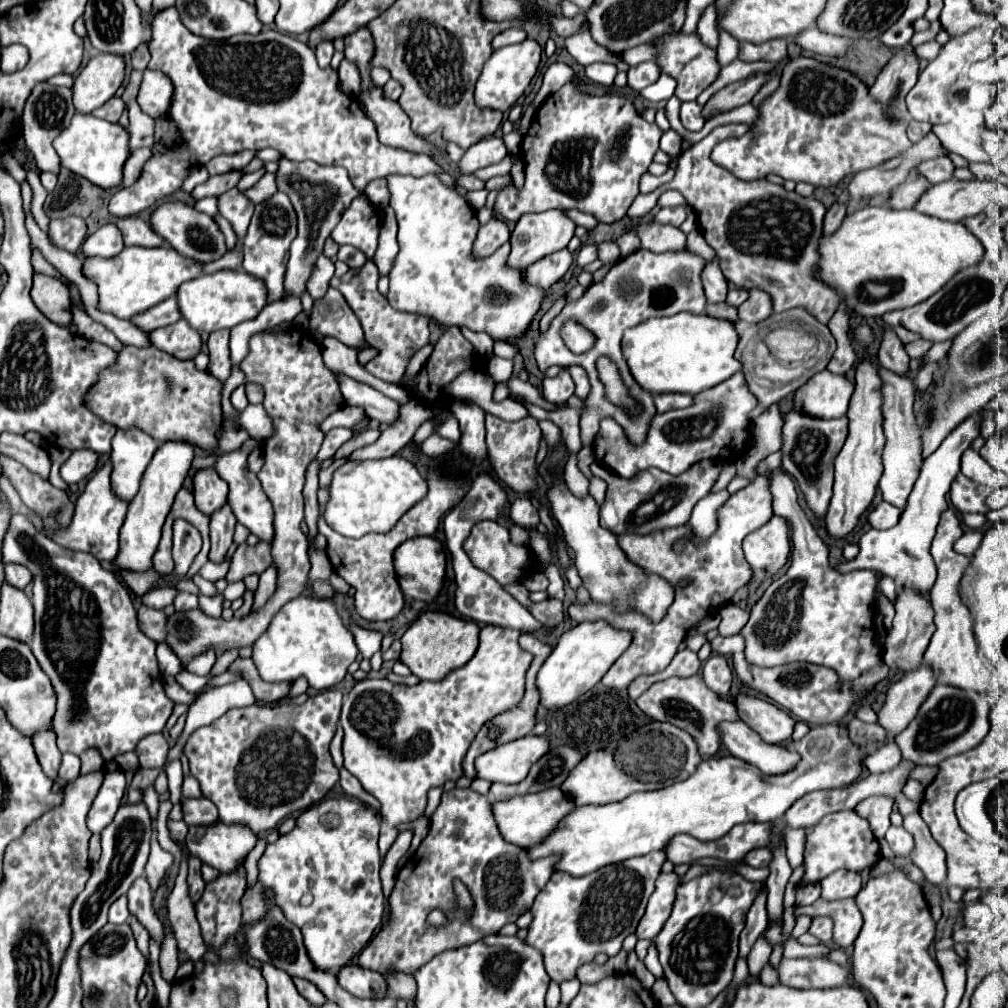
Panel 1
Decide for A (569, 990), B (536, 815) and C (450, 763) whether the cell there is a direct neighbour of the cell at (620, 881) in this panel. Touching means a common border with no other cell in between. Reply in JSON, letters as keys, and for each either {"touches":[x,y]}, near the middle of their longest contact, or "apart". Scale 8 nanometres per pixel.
{"A":{"touches":[567,979]},"B":"apart","C":"apart"}

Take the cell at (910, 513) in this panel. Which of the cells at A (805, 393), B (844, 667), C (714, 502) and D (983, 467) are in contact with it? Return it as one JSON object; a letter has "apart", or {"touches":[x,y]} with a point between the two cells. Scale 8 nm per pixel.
{"A":"apart","B":{"touches":[855,570]},"C":"apart","D":{"touches":[961,457]}}

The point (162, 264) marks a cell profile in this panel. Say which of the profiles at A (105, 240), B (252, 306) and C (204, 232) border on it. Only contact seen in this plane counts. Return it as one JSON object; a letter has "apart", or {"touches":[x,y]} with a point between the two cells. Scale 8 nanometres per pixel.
{"A":{"touches":[105,257]},"B":{"touches":[187,281]},"C":{"touches":[184,255]}}

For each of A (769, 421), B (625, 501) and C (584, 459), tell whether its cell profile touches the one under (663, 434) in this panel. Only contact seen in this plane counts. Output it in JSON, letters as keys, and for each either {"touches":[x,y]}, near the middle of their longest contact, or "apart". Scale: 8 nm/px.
{"A":{"touches":[743,454]},"B":{"touches":[686,469]},"C":{"touches":[593,452]}}

